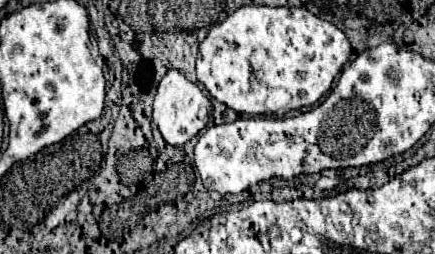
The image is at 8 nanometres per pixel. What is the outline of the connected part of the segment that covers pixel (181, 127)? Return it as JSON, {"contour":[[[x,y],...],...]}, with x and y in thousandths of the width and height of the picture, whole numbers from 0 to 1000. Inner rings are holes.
{"contour":[[[395,272],[372,303],[363,335],[349,476],[359,484],[363,516],[372,524],[386,571],[414,579],[414,571],[428,571],[446,531],[455,531],[478,492],[483,437],[487,437],[487,413],[483,413],[483,390],[469,374],[469,358],[455,335],[437,327],[414,280]]]}

